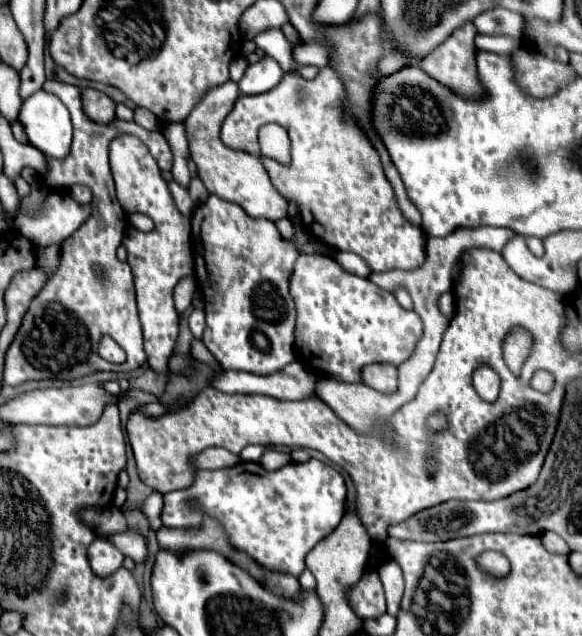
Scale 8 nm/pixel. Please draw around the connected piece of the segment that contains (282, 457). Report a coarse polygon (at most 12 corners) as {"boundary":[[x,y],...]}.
{"boundary":[[268,450],[260,464],[266,470],[278,470],[290,462],[290,456]]}

